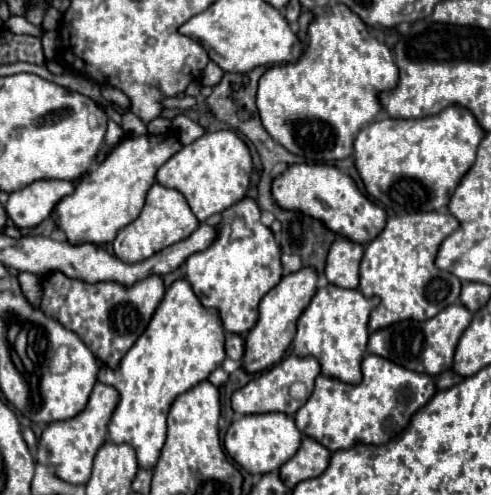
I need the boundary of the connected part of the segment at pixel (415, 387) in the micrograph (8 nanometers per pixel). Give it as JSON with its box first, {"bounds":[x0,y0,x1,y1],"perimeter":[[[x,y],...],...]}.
{"bounds":[295,354,437,452],"perimeter":[[[367,354],[363,360],[363,382],[357,386],[317,376],[313,394],[295,414],[295,424],[303,434],[317,440],[331,452],[353,448],[355,444],[381,446],[397,438],[409,426],[411,416],[421,410],[435,392],[437,386],[433,376],[411,372],[391,360]]]}

